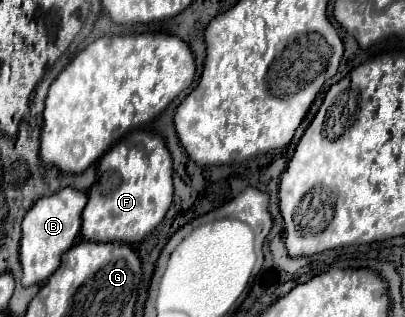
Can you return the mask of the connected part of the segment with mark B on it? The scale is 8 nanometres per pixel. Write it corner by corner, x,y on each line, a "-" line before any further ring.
64,187
50,197
42,197
36,205
30,207
22,221
22,241
20,241
20,265
22,265
22,285
42,285
60,265
62,253
66,253
78,233
80,233
80,213
86,207
86,193
72,187

